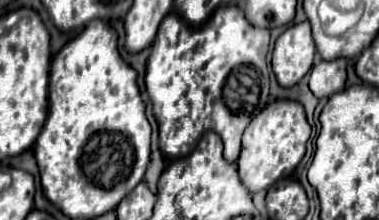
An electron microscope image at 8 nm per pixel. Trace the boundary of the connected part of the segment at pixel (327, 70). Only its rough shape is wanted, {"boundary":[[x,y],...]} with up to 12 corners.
{"boundary":[[347,60],[313,66],[309,88],[327,98],[345,88]]}

